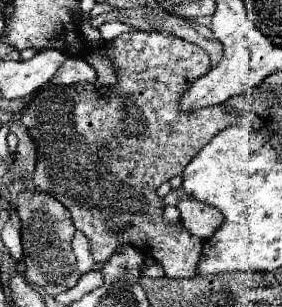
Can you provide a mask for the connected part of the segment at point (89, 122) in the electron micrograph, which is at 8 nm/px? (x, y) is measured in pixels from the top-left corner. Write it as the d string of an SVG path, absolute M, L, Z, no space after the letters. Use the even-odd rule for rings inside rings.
M137 29L119 35L107 43L103 51L115 61L119 75L119 83L113 87L113 93L109 93L107 101L101 101L95 85L55 87L47 83L33 95L23 115L19 117L19 121L29 129L39 151L33 183L71 211L75 227L91 241L93 257L97 263L105 263L105 259L111 257L119 243L133 243L137 249L143 249L147 257L153 257L157 263L161 263L167 277L193 277L197 275L195 269L201 257L203 239L193 237L183 227L183 223L169 223L163 219L163 201L157 197L157 187L183 173L187 161L191 161L193 155L197 155L201 147L207 145L221 129L231 125L245 127L247 123L261 123L261 119L253 119L253 113L237 111L225 105L211 105L191 113L181 111L179 103L183 93L197 77L203 77L207 69L211 69L211 61L201 47L187 43L171 33ZM115 223L131 223L131 229L127 229L127 233L111 235L109 227Z

